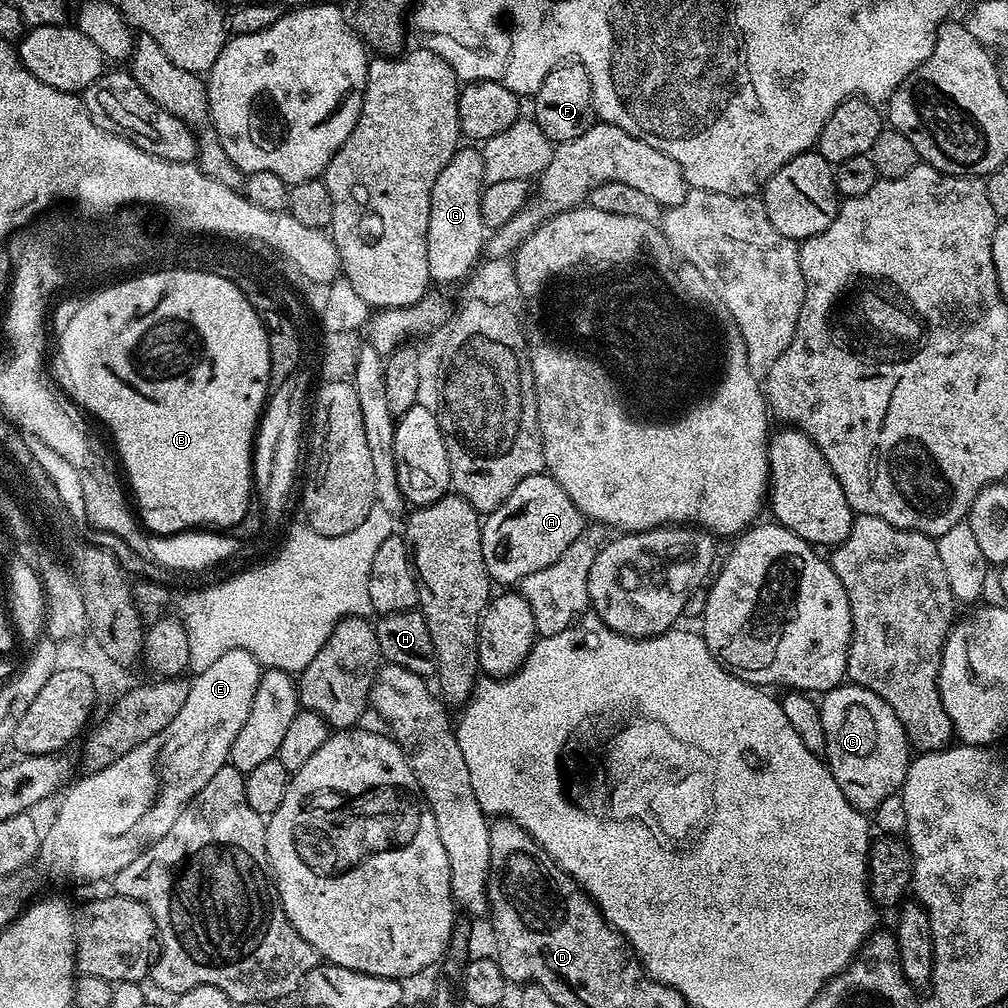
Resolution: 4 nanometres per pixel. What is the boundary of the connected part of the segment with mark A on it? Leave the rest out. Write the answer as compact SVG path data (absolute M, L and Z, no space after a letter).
M541 474L518 482L514 494L498 510L487 513L480 526L482 558L489 577L497 585L504 584L500 586L515 585L526 574L534 574L534 570L542 570L562 558L562 550L582 535L585 527L586 518L555 478Z

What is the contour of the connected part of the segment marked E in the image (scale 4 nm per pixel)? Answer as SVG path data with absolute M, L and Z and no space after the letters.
M228 649L218 662L191 677L186 702L164 730L134 746L104 769L82 775L84 777L77 784L69 783L68 793L66 788L59 797L60 809L40 842L38 865L41 870L53 872L64 880L107 881L118 870L130 866L130 862L143 854L149 844L162 838L162 834L174 826L178 814L191 802L194 794L198 794L198 790L202 790L202 786L206 786L206 782L210 782L210 778L214 778L214 774L229 763L228 755L246 714L250 712L250 702L254 702L254 690L260 681L261 671L262 665L246 650Z

